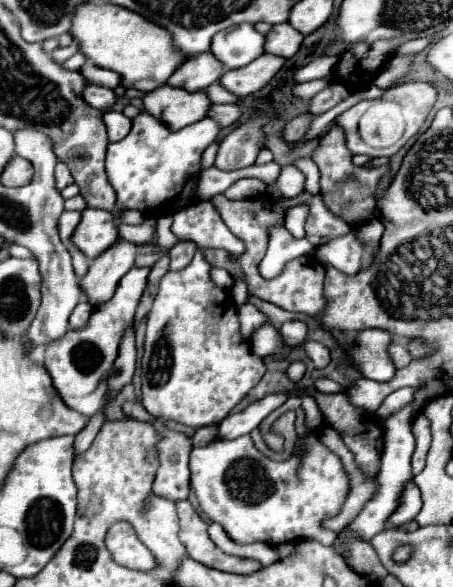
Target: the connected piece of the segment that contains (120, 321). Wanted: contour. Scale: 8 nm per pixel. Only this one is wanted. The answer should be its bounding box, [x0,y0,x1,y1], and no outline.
[46,267,150,415]

